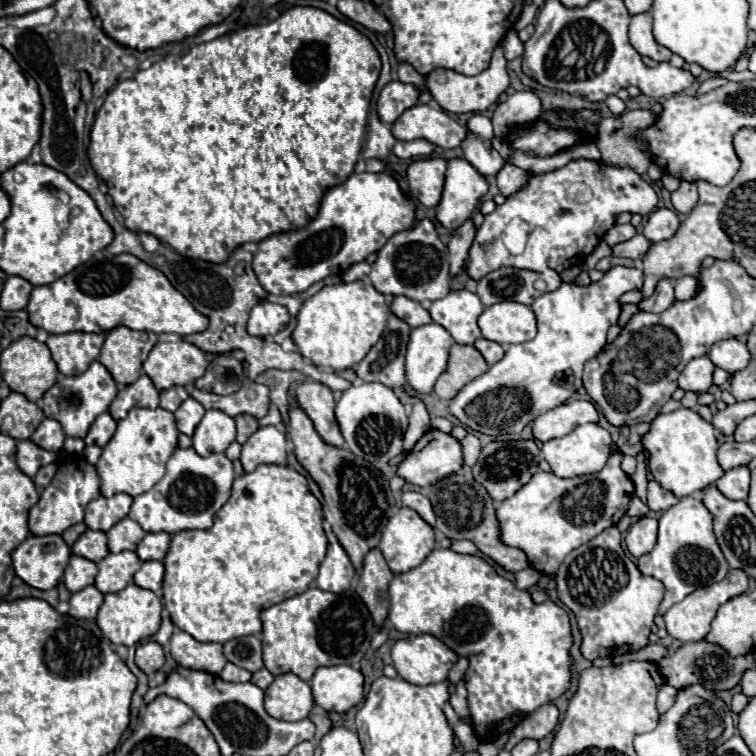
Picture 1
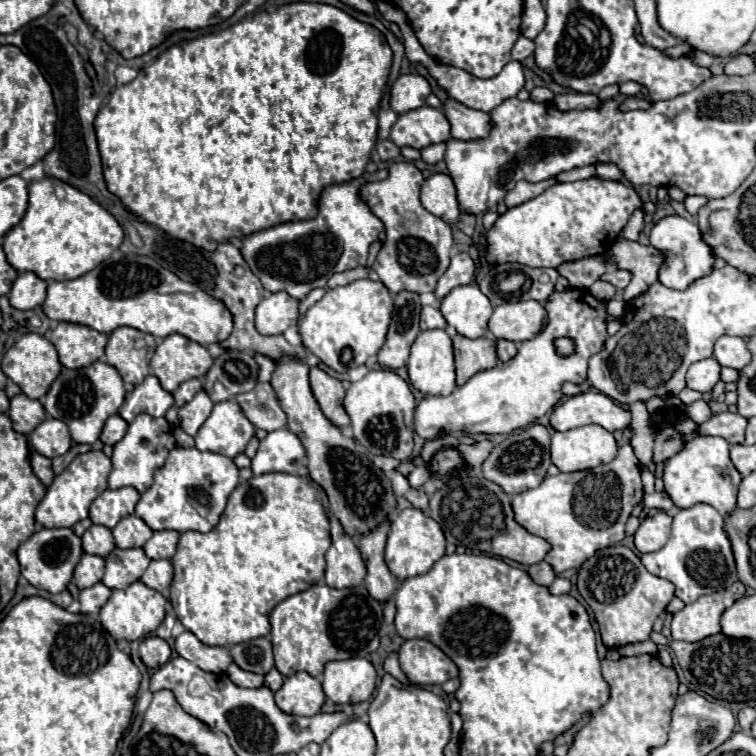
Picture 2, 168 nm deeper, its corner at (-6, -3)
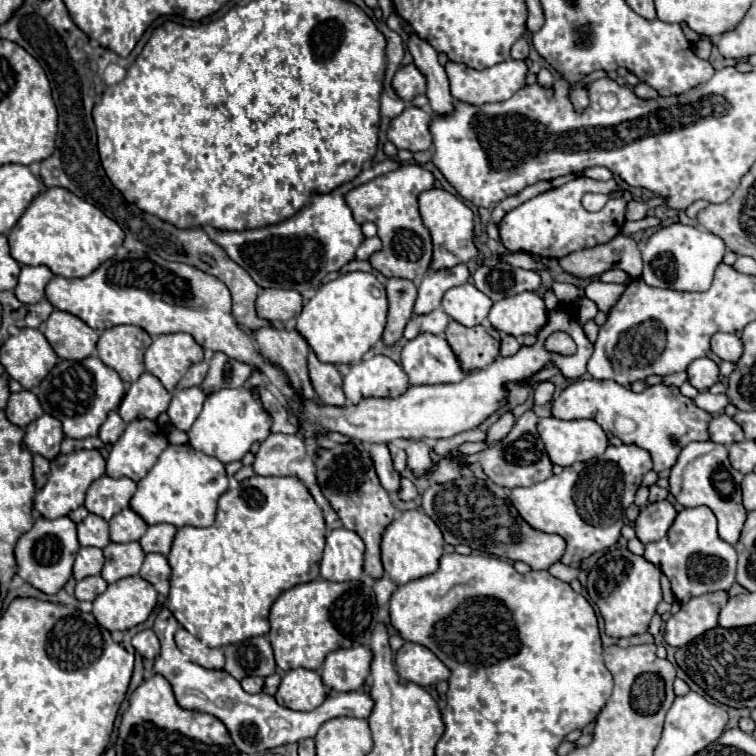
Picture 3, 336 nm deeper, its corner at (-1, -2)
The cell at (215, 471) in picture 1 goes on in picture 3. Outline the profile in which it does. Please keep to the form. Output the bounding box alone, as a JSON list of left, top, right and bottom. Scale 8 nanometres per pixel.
[129,445,229,527]

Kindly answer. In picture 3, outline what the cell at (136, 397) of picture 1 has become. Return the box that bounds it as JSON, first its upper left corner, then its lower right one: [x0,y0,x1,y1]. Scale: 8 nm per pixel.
[119,373,171,423]

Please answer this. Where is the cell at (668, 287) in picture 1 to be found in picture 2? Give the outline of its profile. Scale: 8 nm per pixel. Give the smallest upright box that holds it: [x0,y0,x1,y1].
[650,216,714,290]

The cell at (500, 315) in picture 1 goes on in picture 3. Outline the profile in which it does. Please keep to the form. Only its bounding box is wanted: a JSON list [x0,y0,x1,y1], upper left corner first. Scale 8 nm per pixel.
[489,291,547,337]

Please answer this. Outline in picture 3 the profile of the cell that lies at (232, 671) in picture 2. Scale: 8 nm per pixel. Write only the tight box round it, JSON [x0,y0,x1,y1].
[241,677,265,693]

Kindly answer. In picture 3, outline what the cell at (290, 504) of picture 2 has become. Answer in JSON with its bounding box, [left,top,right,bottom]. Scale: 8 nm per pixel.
[167,475,325,647]

